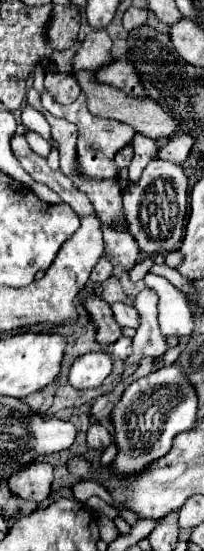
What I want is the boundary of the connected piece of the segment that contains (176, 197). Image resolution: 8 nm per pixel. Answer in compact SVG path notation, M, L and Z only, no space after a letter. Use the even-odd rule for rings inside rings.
M152 159L140 179L130 183L122 191L122 203L126 211L126 223L130 235L136 239L140 253L146 255L166 255L176 251L184 237L184 219L186 219L186 197L188 197L188 179L180 165L170 161Z

